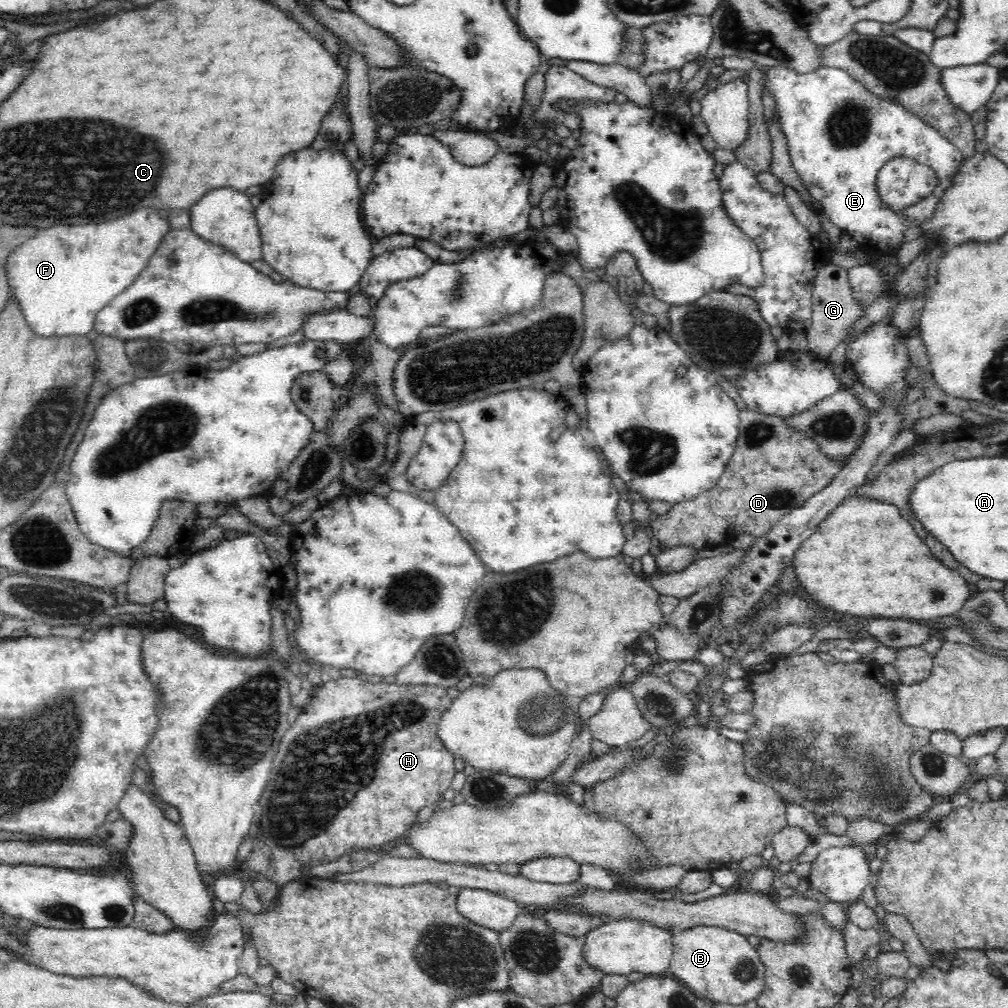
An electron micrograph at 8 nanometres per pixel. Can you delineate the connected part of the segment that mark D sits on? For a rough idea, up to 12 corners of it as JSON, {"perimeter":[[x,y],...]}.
{"perimeter":[[739,412],[718,486],[648,525],[662,549],[760,538],[842,468],[784,417]]}

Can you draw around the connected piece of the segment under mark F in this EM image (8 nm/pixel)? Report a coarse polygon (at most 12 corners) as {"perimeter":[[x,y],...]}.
{"perimeter":[[170,224],[52,226],[6,262],[35,334],[86,335]]}

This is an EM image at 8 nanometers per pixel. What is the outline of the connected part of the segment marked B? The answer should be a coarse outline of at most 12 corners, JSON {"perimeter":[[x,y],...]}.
{"perimeter":[[672,931],[669,970],[702,1000],[745,1005],[765,966],[744,935]]}

